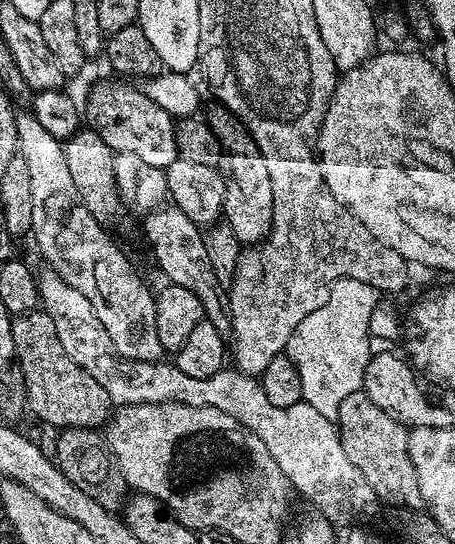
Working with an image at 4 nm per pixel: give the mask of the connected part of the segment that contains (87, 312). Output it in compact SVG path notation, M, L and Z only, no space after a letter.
M51 273L49 277L38 278L41 309L56 327L56 336L60 336L64 352L68 352L70 359L80 364L80 368L84 368L84 372L108 392L111 403L131 406L140 402L183 402L189 406L207 406L228 412L228 416L264 440L264 448L272 452L272 460L280 464L280 472L284 472L291 487L297 493L299 490L309 505L324 512L335 528L353 527L380 506L380 499L376 492L372 492L372 484L368 484L363 474L352 465L352 460L348 460L344 444L340 444L337 425L320 416L316 408L303 401L288 408L278 408L269 402L268 396L264 396L264 388L257 377L244 374L237 368L224 368L216 372L216 376L197 378L180 372L170 360L134 362L111 347L108 332L104 332L104 324L100 324L100 316L96 316L96 308L92 308L88 296L76 292L76 288L59 274Z

